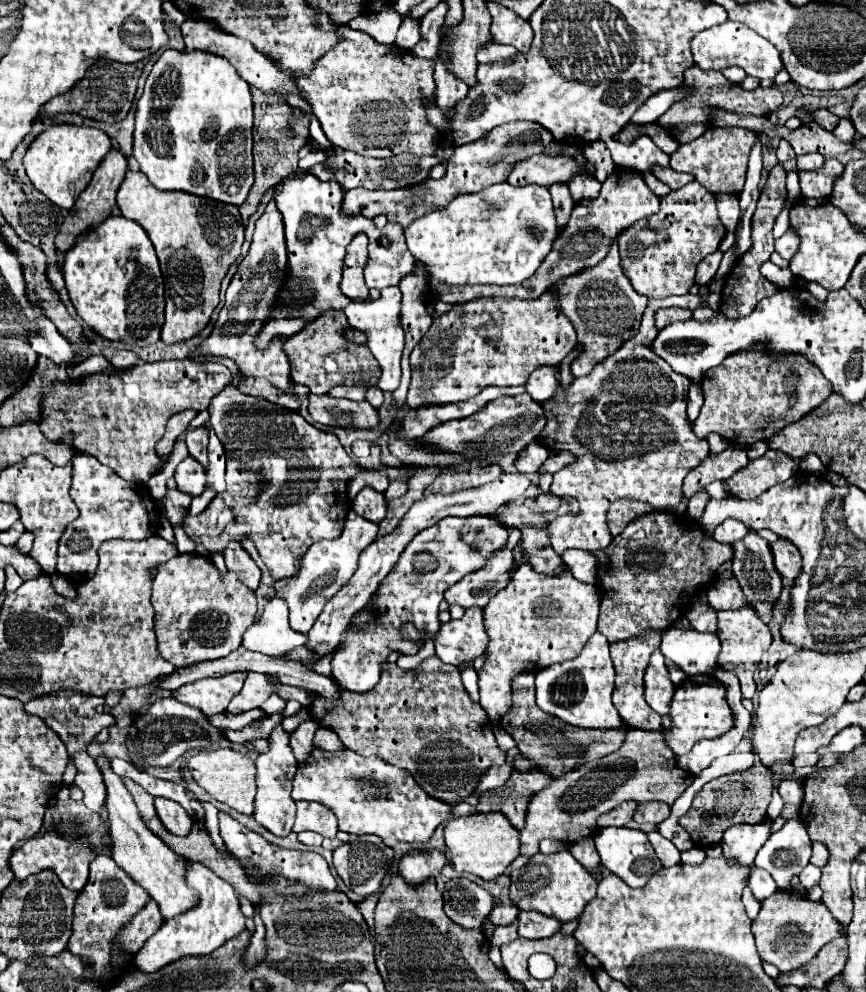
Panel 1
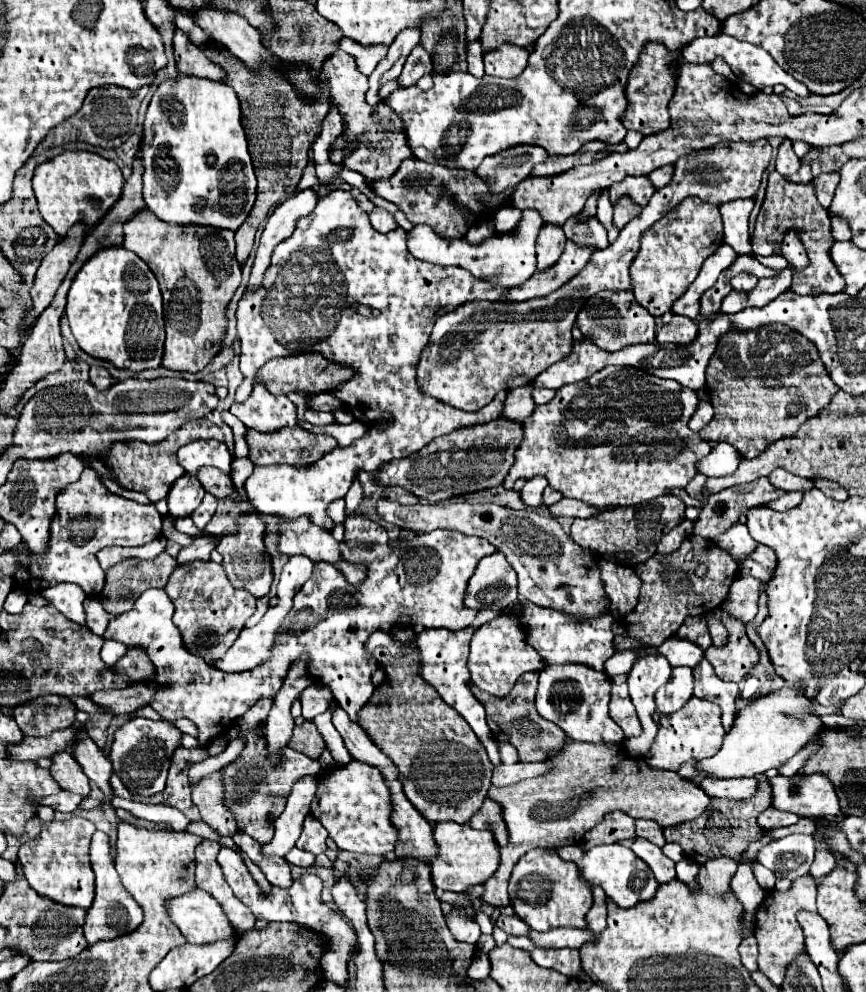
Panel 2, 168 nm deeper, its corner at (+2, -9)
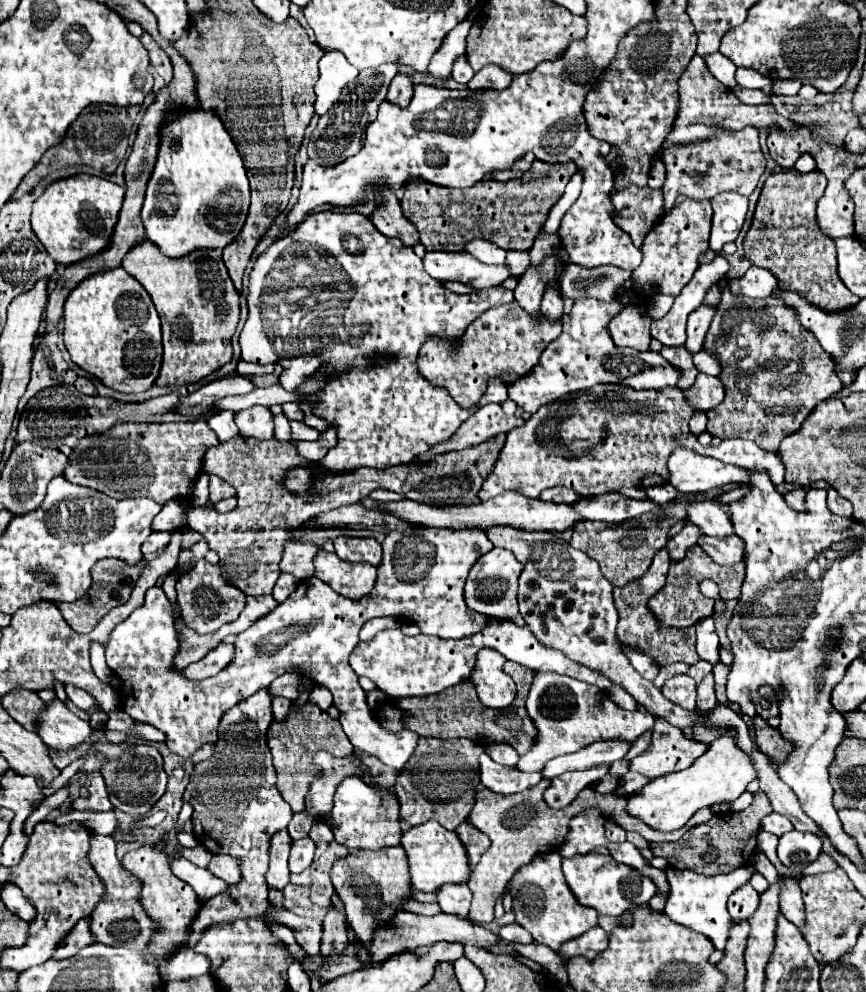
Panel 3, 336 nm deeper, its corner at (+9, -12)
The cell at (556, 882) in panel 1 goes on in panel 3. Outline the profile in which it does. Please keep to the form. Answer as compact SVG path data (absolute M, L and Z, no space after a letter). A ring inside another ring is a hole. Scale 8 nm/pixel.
M558 851L536 855L530 863L518 867L512 879L508 881L508 889L514 899L512 909L516 915L516 923L522 925L536 943L548 945L554 951L558 951L564 941L574 939L598 925L596 909L580 905L568 889L568 883L562 873L562 857Z

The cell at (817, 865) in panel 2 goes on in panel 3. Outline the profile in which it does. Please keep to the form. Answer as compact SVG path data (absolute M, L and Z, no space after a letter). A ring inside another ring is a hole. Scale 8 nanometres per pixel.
M820 853L820 857L812 863L812 865L808 865L806 869L804 869L804 875L814 875L814 873L826 873L826 871L832 871L832 869L836 869L838 865L836 865L836 861L832 861L832 857L828 857L826 853Z

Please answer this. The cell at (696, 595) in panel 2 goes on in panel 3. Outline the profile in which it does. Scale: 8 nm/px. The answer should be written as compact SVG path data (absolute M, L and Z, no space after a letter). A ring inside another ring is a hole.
M692 547L688 549L686 557L680 559L680 561L672 561L670 563L670 571L668 571L668 577L666 577L666 585L648 601L648 607L650 611L654 613L656 621L660 627L676 627L676 629L682 629L682 627L692 627L696 625L700 619L704 617L710 617L710 609L714 607L714 599L708 599L700 593L698 589L698 581L700 579L712 579L716 581L716 585L720 587L720 599L728 601L728 599L738 599L740 597L740 587L744 583L744 563L740 565L734 565L734 567L722 567L722 565L716 565L710 555L700 547Z

